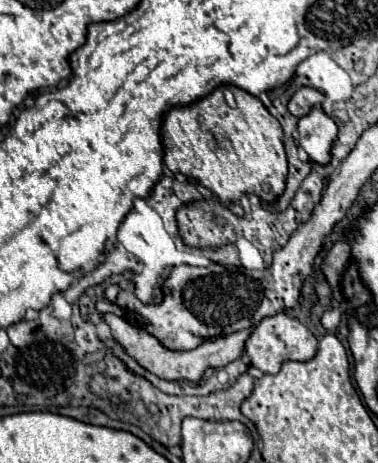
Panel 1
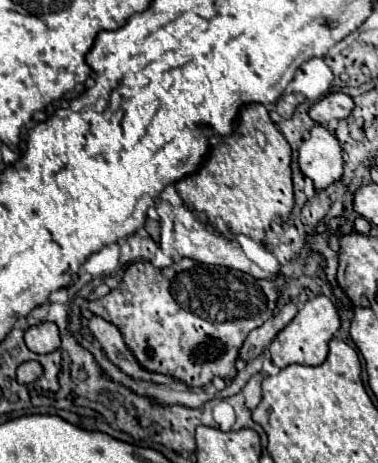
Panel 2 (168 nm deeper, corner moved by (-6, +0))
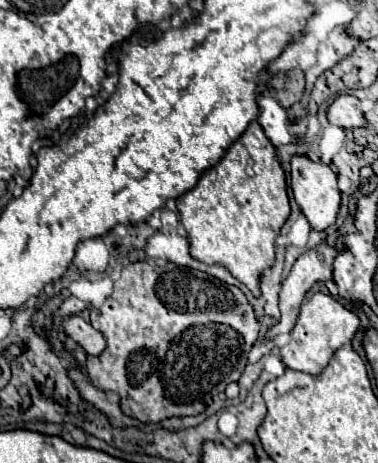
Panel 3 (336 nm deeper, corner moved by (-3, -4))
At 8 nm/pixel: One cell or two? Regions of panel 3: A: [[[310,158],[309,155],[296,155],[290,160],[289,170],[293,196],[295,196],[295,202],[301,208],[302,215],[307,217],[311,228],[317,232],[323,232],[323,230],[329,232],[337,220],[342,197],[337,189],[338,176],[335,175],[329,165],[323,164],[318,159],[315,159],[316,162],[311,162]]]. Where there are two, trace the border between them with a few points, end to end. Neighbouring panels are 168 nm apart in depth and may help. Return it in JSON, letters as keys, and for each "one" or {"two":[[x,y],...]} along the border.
{"A":"one"}

